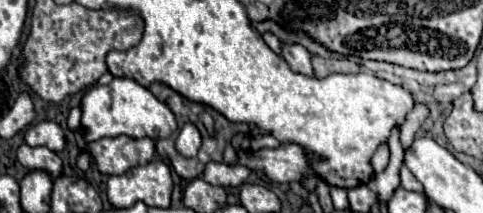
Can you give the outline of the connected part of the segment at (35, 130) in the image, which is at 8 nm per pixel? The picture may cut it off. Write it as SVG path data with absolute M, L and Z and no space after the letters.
M40 121L38 125L32 125L26 131L26 143L32 147L44 145L56 153L60 153L66 145L66 137L64 137L64 129L54 123L54 121Z

